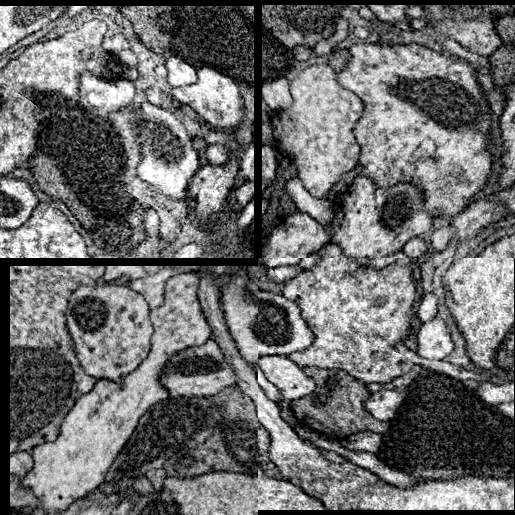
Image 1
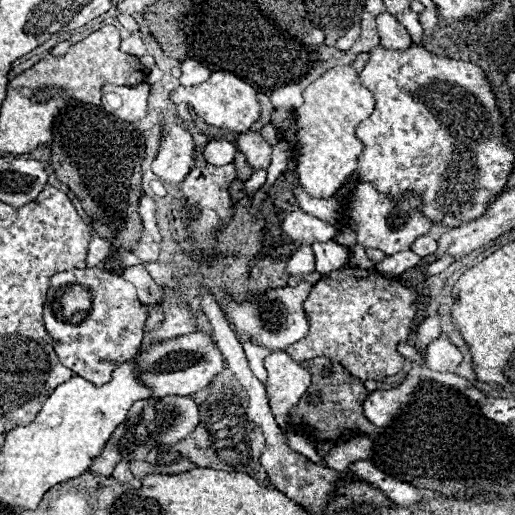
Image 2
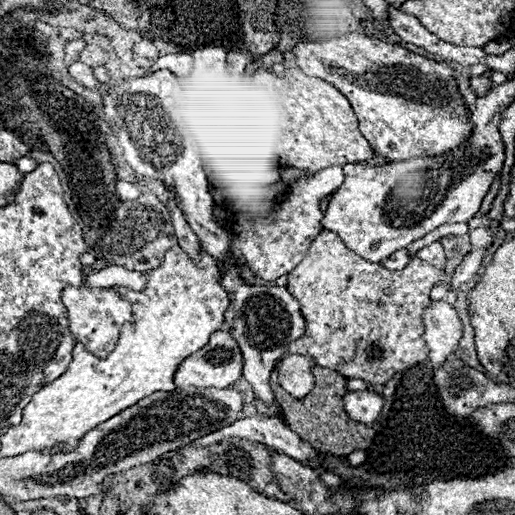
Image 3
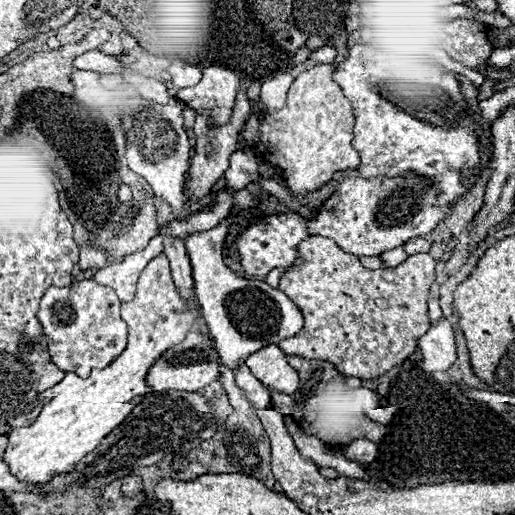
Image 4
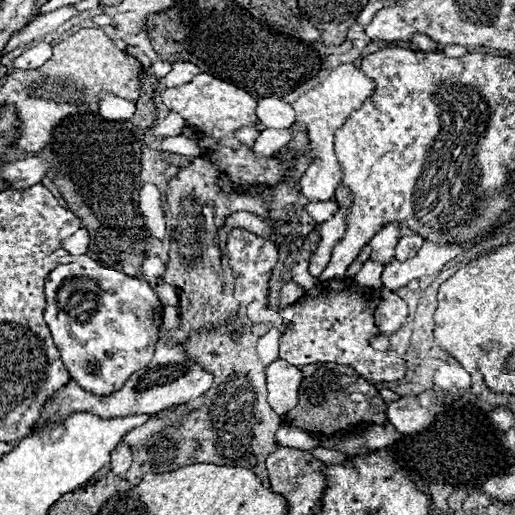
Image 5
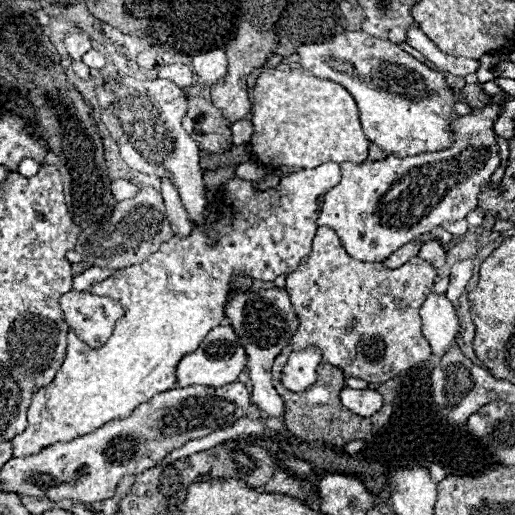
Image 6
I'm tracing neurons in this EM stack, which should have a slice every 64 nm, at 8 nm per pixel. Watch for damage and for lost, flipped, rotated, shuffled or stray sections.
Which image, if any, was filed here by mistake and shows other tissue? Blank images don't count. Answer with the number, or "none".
none

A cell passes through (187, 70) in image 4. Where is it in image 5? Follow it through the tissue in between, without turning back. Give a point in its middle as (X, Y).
(182, 73)

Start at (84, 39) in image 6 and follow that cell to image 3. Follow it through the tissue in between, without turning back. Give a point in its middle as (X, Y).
(72, 47)

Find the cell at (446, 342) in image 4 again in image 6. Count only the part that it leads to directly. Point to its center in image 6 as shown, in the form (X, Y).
(441, 322)

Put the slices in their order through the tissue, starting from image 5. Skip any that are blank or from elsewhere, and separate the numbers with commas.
5, 2, 1, 4, 3, 6

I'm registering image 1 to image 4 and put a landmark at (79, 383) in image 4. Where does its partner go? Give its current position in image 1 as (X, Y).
(110, 387)

